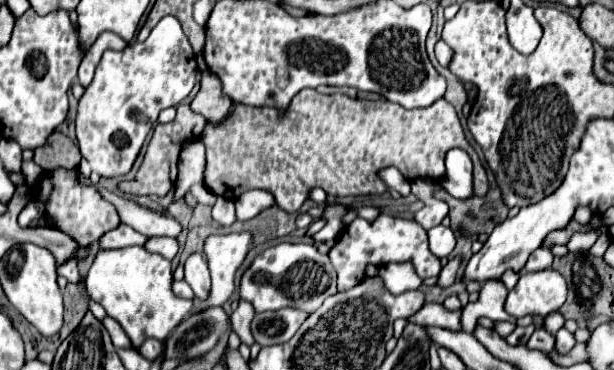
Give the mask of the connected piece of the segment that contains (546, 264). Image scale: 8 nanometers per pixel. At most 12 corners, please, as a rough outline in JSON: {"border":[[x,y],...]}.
{"border":[[539,248],[529,256],[525,272],[547,270],[553,264],[553,254]]}

